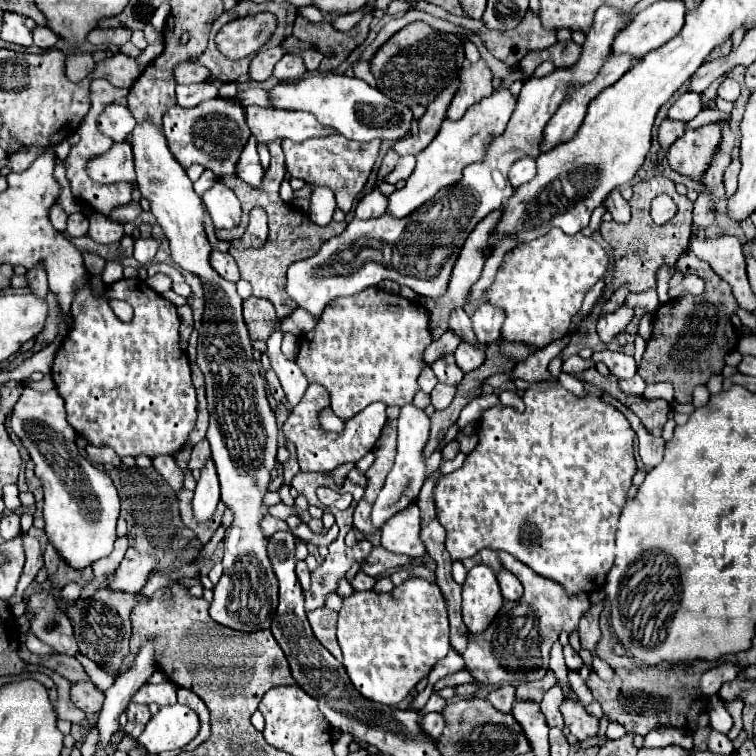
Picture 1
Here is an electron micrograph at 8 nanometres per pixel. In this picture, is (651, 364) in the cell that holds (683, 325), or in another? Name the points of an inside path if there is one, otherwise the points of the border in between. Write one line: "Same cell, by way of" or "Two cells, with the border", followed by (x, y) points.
Same cell, by way of (668, 342)

